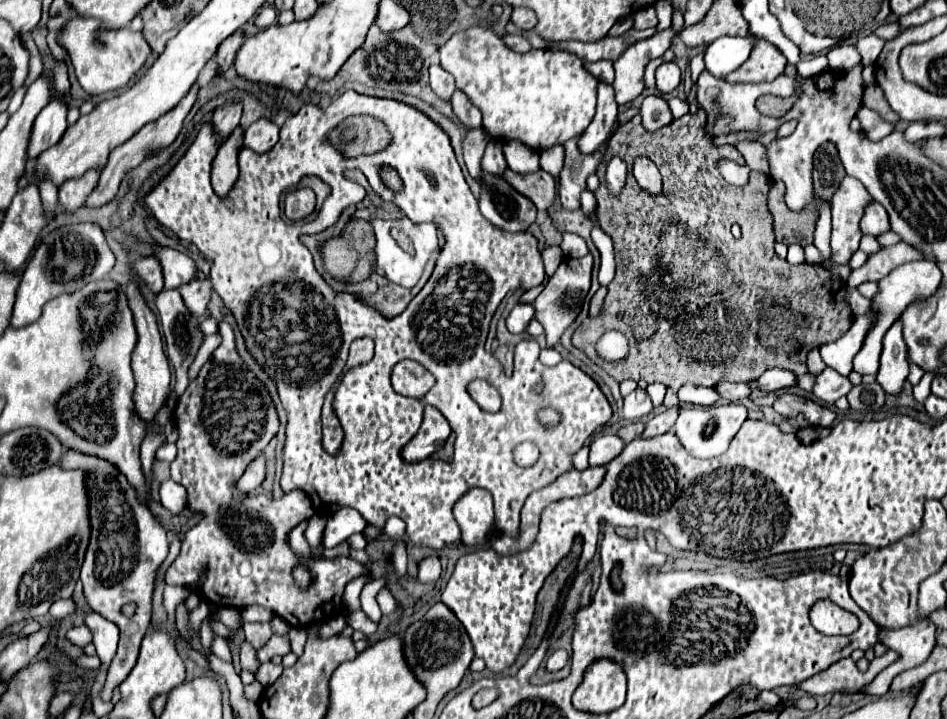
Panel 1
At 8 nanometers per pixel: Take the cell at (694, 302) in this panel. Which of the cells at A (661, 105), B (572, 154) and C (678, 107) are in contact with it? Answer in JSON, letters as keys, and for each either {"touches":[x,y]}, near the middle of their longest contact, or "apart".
{"A":{"touches":[650,130]},"B":{"touches":[601,157]},"C":{"touches":[680,116]}}

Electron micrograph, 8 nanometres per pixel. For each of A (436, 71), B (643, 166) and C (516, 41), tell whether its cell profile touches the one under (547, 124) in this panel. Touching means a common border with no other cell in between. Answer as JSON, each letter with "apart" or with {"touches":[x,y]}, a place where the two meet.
{"A":{"touches":[447,72]},"B":"apart","C":{"touches":[511,48]}}

